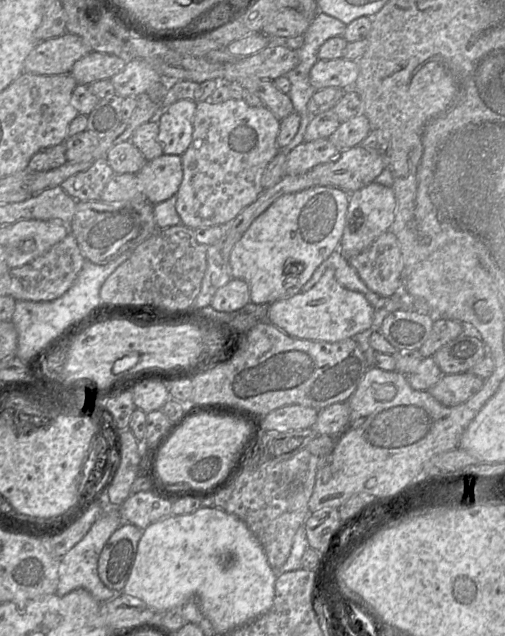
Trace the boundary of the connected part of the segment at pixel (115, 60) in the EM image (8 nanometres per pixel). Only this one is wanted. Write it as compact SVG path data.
M94 51L75 62L70 74L78 85L90 85L98 80L111 79L121 72L126 64L127 62L118 56Z

